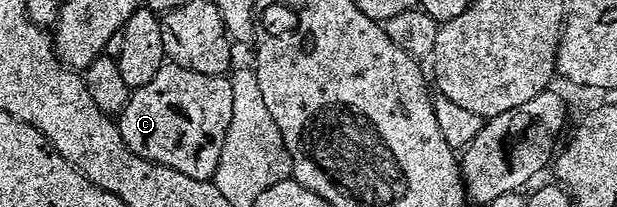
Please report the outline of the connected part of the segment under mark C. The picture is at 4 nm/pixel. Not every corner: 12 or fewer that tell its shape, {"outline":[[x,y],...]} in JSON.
{"outline":[[165,65],[130,93],[127,148],[210,181],[231,122],[220,74]]}

